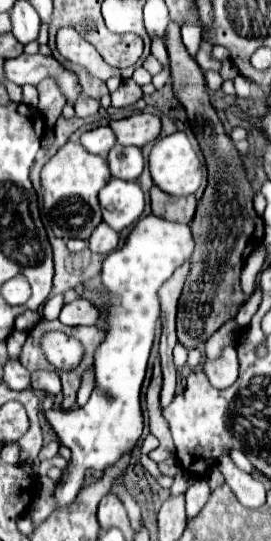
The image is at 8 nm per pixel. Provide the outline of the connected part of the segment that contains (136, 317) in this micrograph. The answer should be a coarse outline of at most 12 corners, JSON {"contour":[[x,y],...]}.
{"contour":[[148,215],[104,259],[108,329],[84,407],[44,413],[76,499],[140,439],[158,289],[188,225]]}

